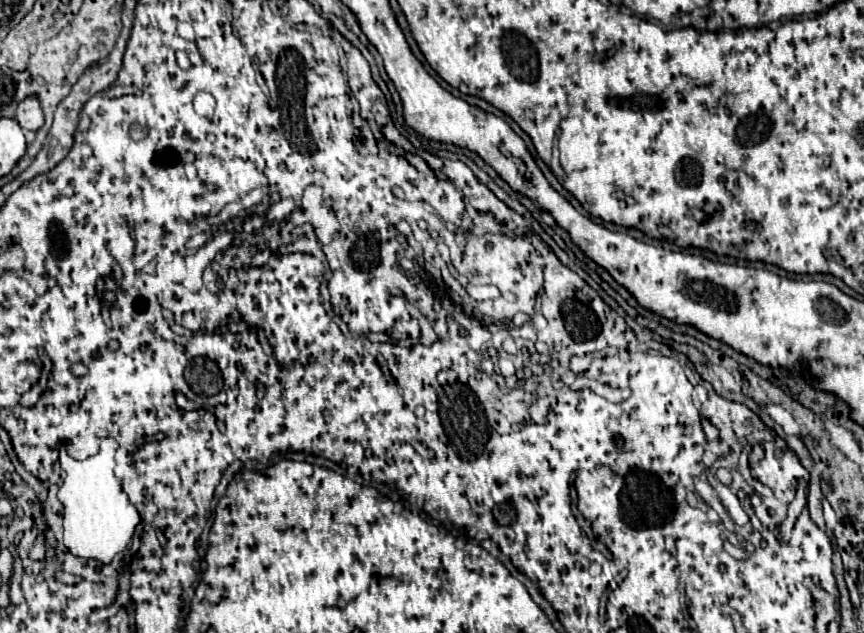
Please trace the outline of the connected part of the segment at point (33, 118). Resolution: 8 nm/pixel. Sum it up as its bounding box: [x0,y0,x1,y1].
[16,98,44,130]

